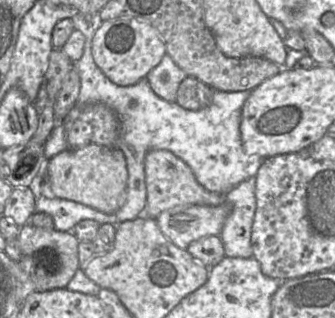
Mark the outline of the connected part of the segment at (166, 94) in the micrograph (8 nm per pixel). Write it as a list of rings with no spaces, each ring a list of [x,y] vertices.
[[[166,53],[145,78],[158,97],[168,102],[175,102],[178,87],[186,76],[187,74]]]

